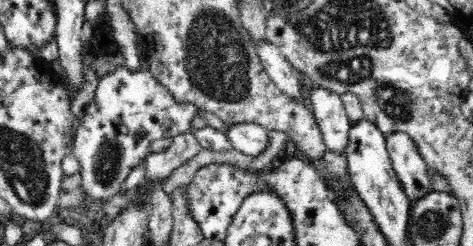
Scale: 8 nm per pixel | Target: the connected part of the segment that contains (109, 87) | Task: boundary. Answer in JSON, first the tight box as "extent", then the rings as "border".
{"extent":[69,66,197,210],"border":[[[124,66],[98,78],[93,100],[84,116],[75,121],[69,153],[80,164],[83,210],[108,202],[124,186],[128,174],[152,154],[150,144],[160,138],[192,131],[190,122],[197,114],[192,105],[176,103],[168,89],[148,70],[130,72]]]}

